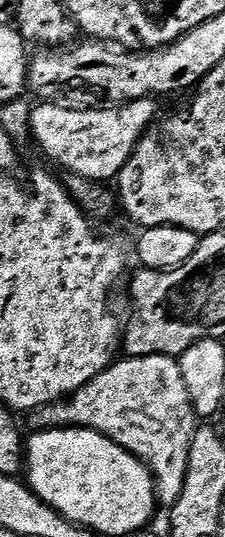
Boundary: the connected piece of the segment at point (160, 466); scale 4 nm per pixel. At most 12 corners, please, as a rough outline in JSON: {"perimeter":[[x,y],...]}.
{"perimeter":[[171,356],[114,362],[33,428],[138,456],[162,505],[187,482],[193,411]]}

